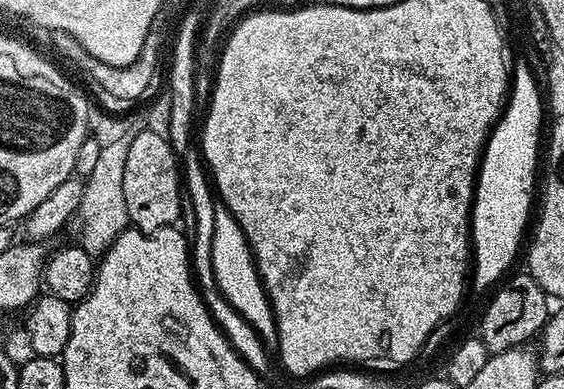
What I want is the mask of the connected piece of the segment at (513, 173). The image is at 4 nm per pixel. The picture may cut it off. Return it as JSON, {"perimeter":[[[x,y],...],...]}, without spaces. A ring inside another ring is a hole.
{"perimeter":[[[526,62],[513,63],[508,97],[501,117],[495,123],[483,150],[482,164],[479,167],[478,181],[475,182],[474,204],[471,207],[471,241],[472,241],[472,284],[486,290],[501,277],[507,275],[506,270],[516,258],[522,242],[522,233],[526,230],[526,221],[530,218],[530,205],[535,205],[534,173],[539,173],[538,137],[543,137],[542,108],[544,112],[544,94],[540,82],[534,79],[530,66]]]}

